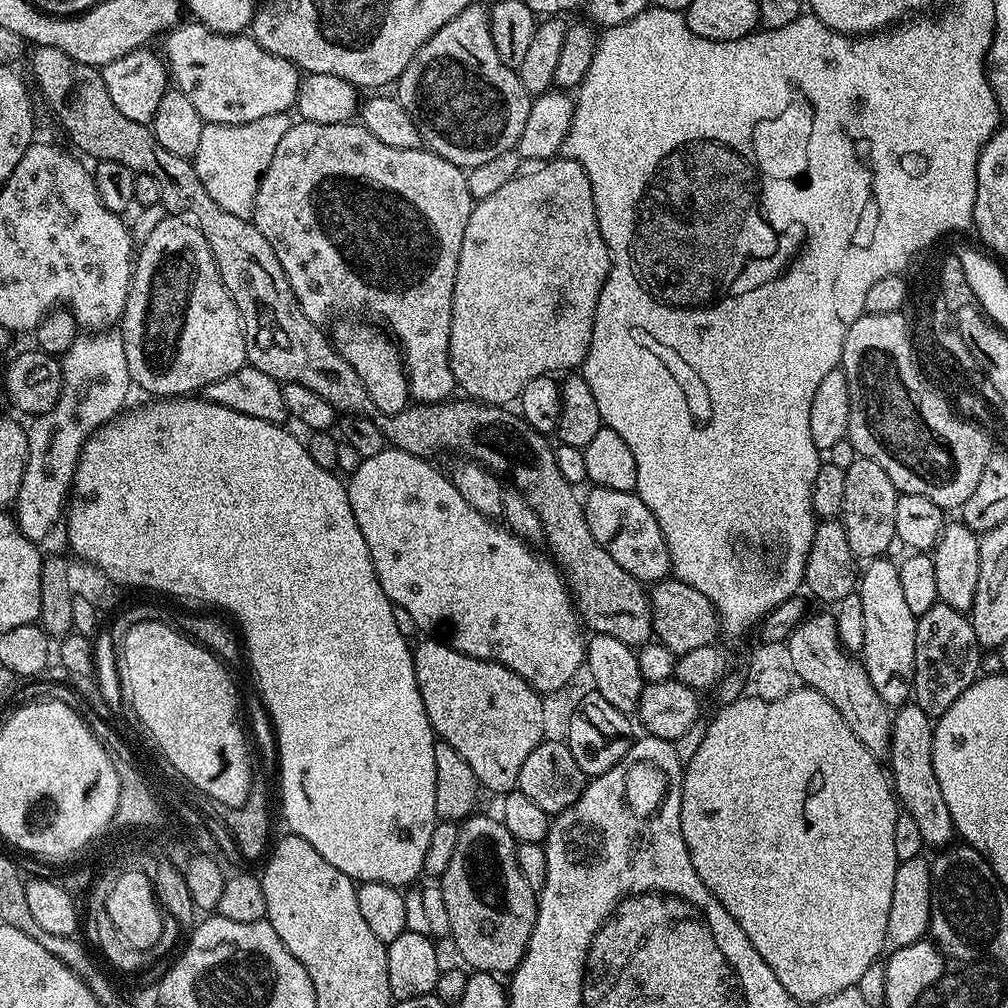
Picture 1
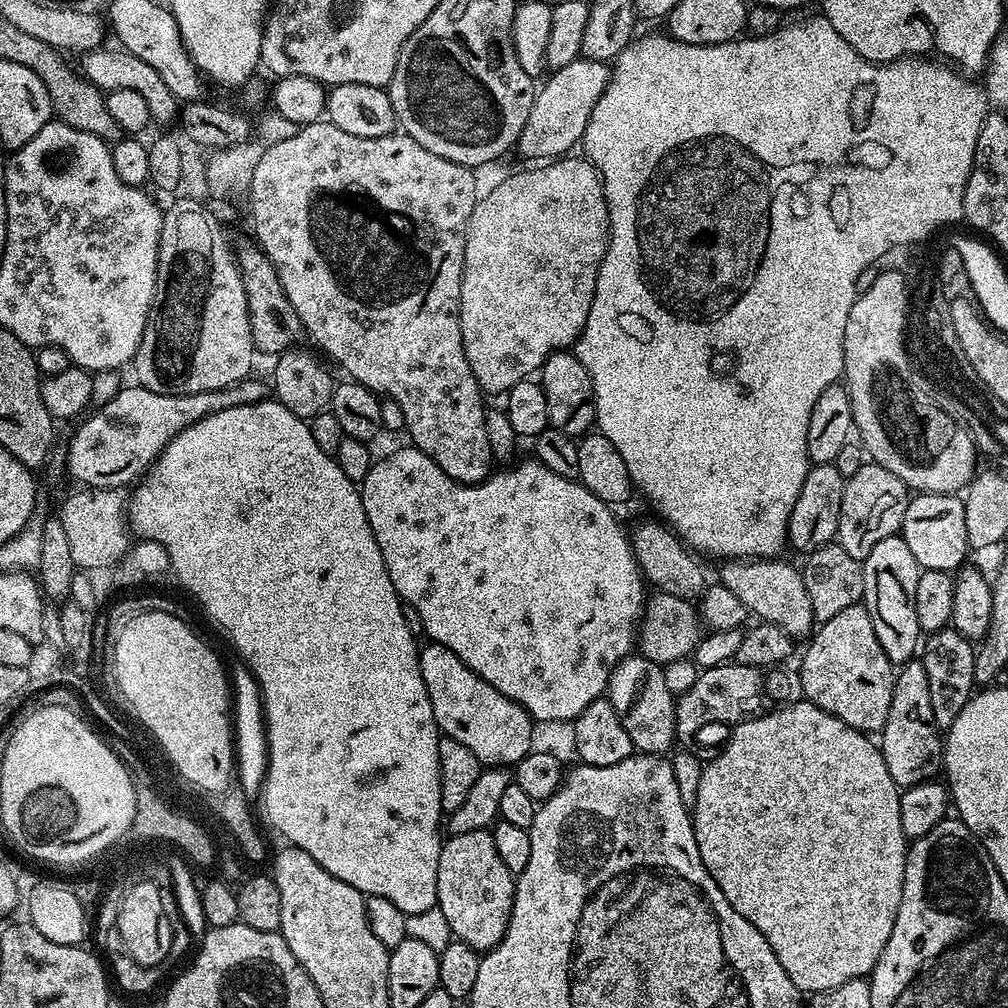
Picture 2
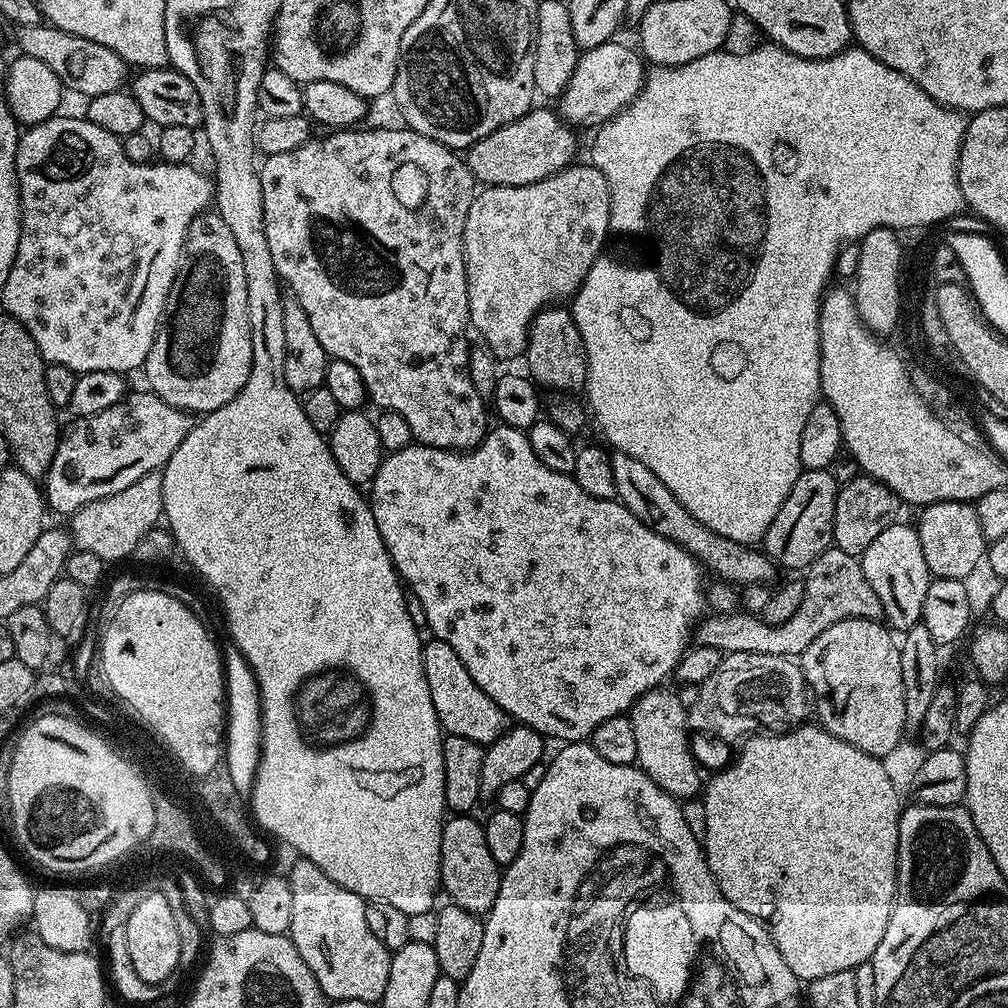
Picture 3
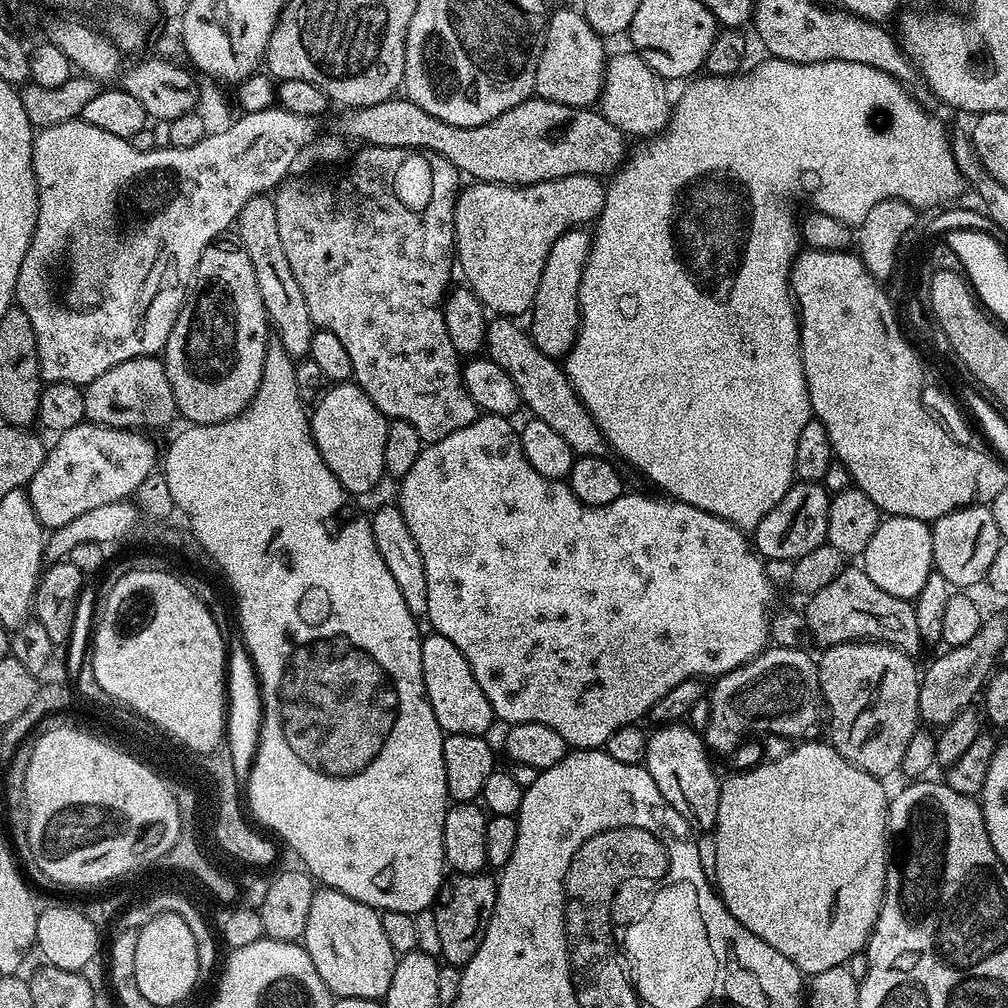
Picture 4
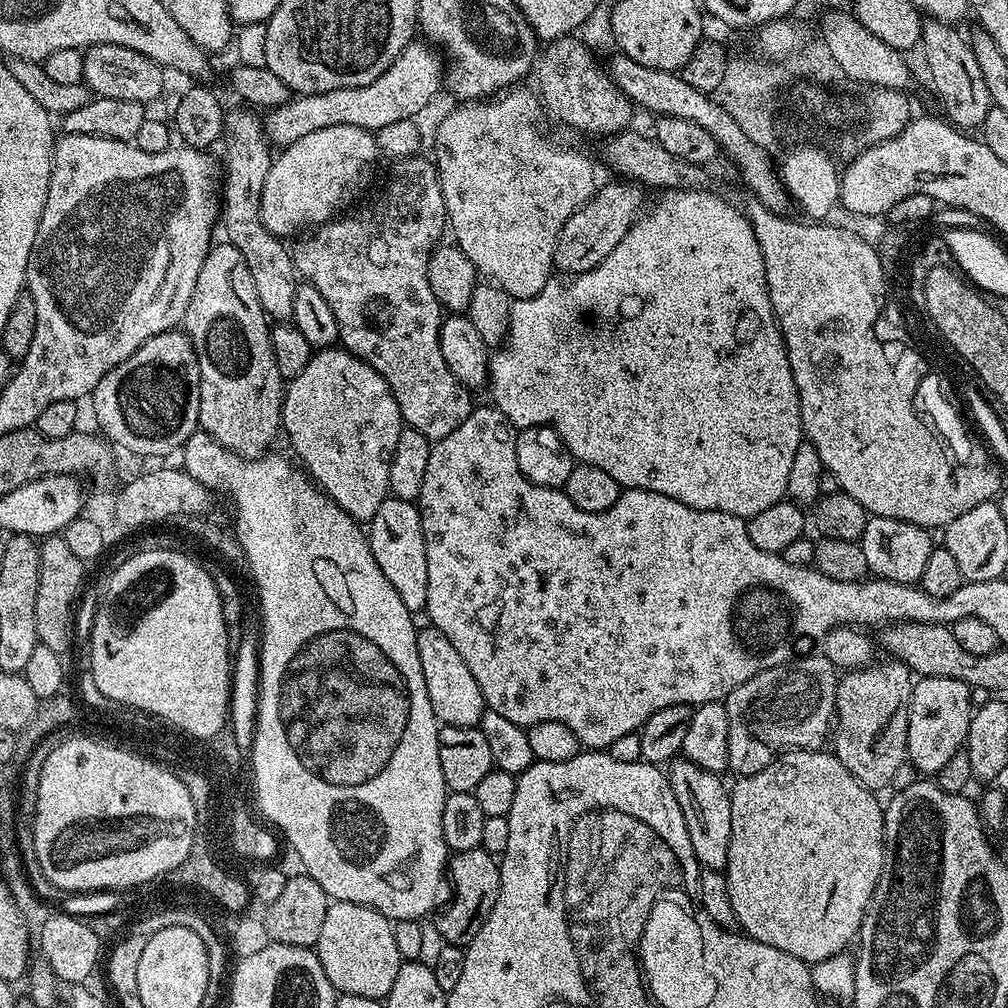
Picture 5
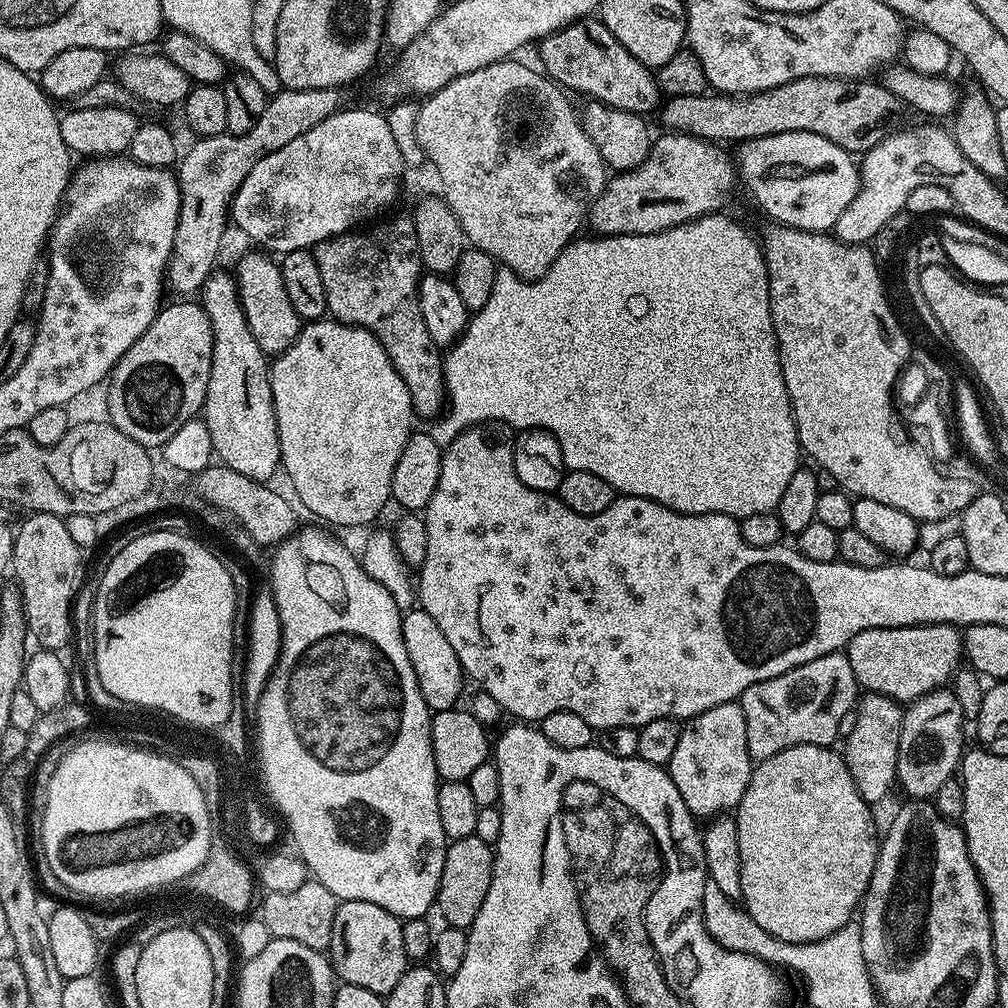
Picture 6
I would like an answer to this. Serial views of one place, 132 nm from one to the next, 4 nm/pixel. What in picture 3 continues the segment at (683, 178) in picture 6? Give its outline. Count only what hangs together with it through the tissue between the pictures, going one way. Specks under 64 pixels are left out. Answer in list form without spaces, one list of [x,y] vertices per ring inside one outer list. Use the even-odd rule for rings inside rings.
[[[549,306],[543,308],[537,316],[532,319],[532,325],[528,327],[528,342],[526,345],[526,357],[528,356],[528,368],[531,379],[541,389],[549,388],[552,394],[576,394],[583,389],[588,382],[588,356],[584,353],[584,339],[576,326],[575,315],[568,312],[564,306]]]

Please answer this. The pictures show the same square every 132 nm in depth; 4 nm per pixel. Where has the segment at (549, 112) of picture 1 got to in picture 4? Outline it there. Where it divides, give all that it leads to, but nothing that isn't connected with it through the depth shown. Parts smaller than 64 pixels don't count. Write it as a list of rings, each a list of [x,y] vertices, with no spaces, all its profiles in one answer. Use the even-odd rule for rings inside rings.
[[[631,50],[620,52],[607,61],[604,69],[604,85],[600,91],[598,110],[618,130],[629,137],[651,138],[660,135],[668,127],[672,116],[673,101],[668,101],[668,88],[663,76],[653,72],[641,56]]]

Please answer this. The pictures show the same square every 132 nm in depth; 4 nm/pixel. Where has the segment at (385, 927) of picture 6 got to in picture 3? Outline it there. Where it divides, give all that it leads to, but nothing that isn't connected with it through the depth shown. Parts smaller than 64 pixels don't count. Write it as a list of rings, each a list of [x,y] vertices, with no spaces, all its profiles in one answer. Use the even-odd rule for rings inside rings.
[[[296,858],[292,869],[286,872],[286,879],[290,886],[290,926],[287,935],[294,942],[302,962],[310,966],[318,986],[324,991],[329,1001],[357,1000],[366,1002],[369,1006],[375,1005],[382,998],[386,990],[386,978],[390,978],[390,962],[392,957],[374,938],[370,926],[366,926],[366,901],[364,897],[338,886],[314,862],[303,858]]]

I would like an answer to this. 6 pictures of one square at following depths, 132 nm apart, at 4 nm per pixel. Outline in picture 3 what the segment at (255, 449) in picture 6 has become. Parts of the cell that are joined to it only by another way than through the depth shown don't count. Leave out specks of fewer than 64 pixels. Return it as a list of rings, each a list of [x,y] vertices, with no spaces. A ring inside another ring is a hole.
[[[201,214],[194,218],[184,240],[180,269],[176,271],[154,346],[150,346],[150,354],[144,359],[142,375],[148,379],[147,387],[170,406],[189,414],[207,414],[233,400],[246,386],[251,369],[242,253],[220,216]]]

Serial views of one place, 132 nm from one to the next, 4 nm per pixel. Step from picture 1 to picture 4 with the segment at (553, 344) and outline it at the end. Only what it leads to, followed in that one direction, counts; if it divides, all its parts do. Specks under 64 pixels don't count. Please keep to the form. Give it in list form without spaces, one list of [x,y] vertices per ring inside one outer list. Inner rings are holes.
[[[567,176],[519,186],[469,185],[456,197],[454,256],[459,271],[464,271],[467,287],[489,313],[520,318],[534,302],[550,246],[572,228],[591,225],[599,217],[604,209],[605,185],[595,176]]]

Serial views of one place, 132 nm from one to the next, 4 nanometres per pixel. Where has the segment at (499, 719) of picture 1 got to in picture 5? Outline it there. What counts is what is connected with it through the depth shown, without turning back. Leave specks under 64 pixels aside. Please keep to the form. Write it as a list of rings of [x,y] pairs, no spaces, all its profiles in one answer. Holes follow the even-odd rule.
[[[431,626],[421,627],[416,634],[418,642],[418,662],[422,662],[422,678],[426,678],[426,694],[441,725],[466,726],[475,728],[486,709],[482,690],[470,674],[470,666],[462,659],[462,654],[454,650],[454,645],[438,629]]]

